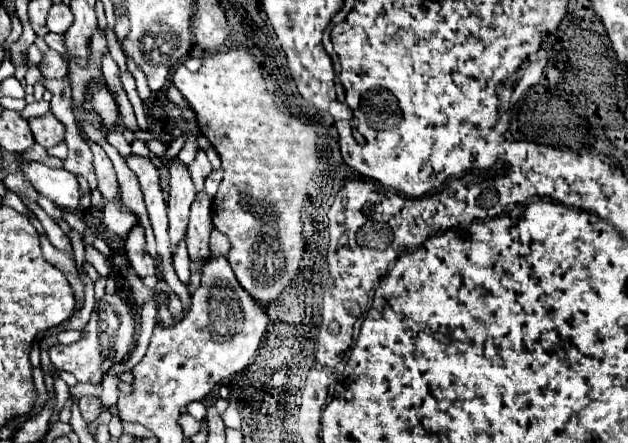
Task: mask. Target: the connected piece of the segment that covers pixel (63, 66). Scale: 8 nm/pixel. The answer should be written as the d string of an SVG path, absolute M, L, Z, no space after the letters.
M48 50L42 54L40 70L44 78L64 78L68 74L68 62L56 50Z

